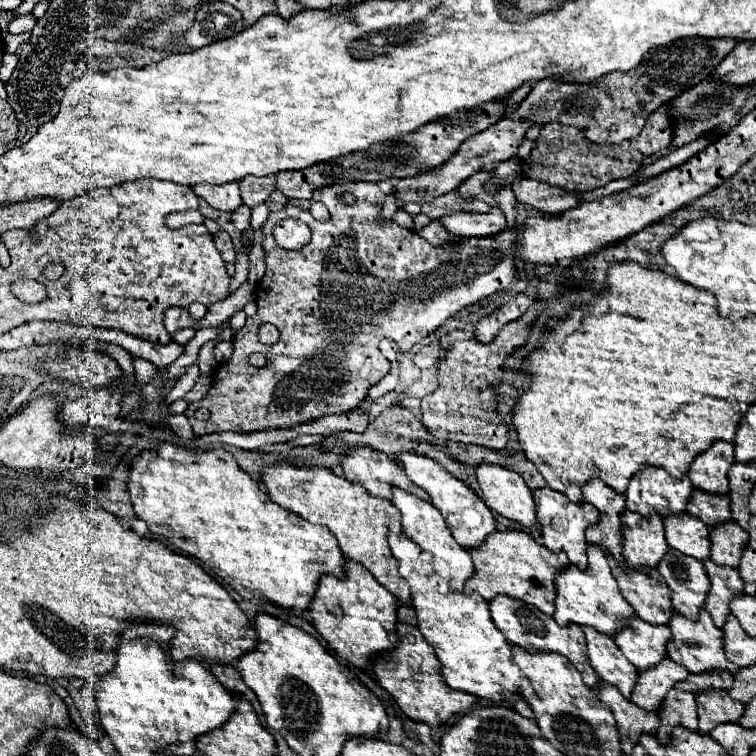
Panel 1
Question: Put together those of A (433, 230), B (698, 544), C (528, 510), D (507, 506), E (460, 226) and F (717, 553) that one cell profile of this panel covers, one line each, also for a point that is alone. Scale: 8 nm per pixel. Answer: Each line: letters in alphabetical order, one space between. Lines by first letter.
A
B
C D
E
F

